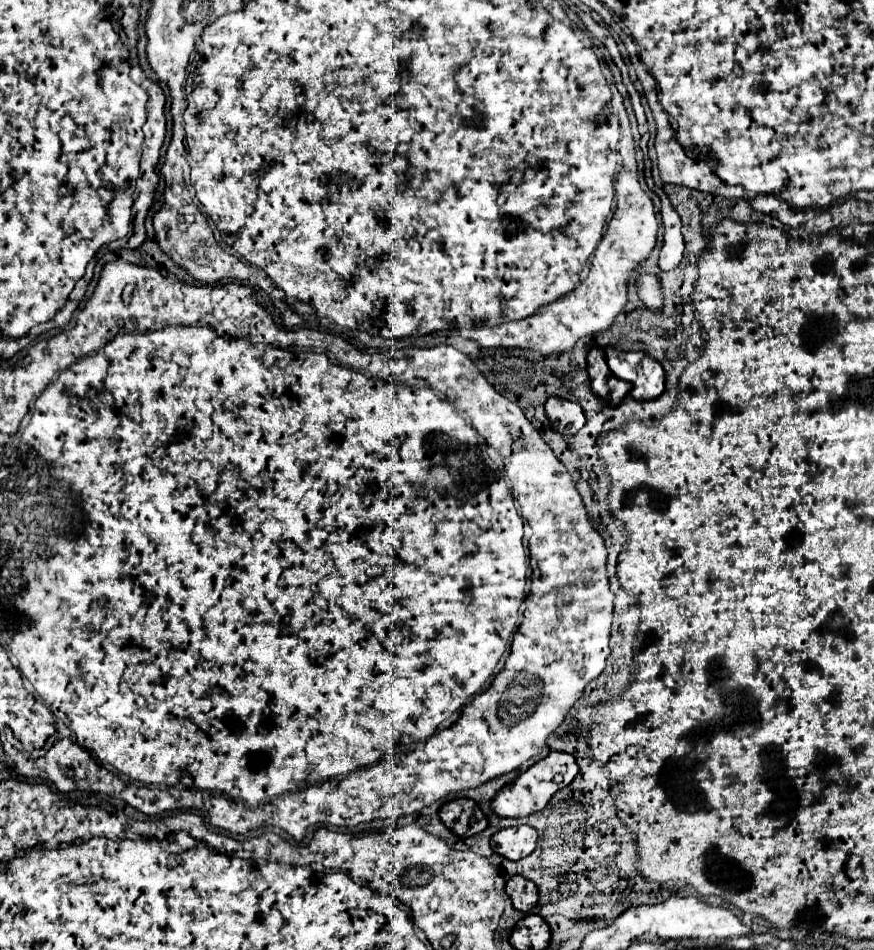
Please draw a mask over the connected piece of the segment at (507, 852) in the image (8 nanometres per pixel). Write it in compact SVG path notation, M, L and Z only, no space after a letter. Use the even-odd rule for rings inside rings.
M531 825L501 829L491 837L491 849L505 859L519 861L533 853L537 841L537 831Z

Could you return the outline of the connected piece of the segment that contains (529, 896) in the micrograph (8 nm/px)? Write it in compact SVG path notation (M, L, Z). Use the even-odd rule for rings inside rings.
M515 875L515 877L509 879L507 893L509 893L511 901L513 901L513 907L523 911L523 913L529 913L537 905L537 899L539 899L535 883L521 877L521 875Z

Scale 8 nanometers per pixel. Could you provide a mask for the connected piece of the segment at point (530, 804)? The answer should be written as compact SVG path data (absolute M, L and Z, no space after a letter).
M551 751L545 759L529 767L525 773L521 773L513 783L505 785L491 801L491 811L497 813L497 817L527 817L531 813L537 813L545 809L549 799L563 787L567 787L575 775L579 773L579 767L575 763L573 755Z

